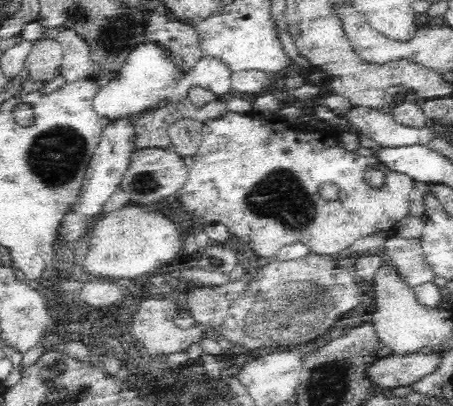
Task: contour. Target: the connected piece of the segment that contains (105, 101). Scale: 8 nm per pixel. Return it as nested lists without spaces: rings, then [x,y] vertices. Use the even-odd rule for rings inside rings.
[[[146,37],[130,49],[116,77],[95,95],[92,108],[98,117],[120,121],[134,121],[144,113],[189,99],[192,89],[202,88],[214,96],[230,94],[231,72],[217,57],[202,54],[191,66],[182,68],[170,46]]]

